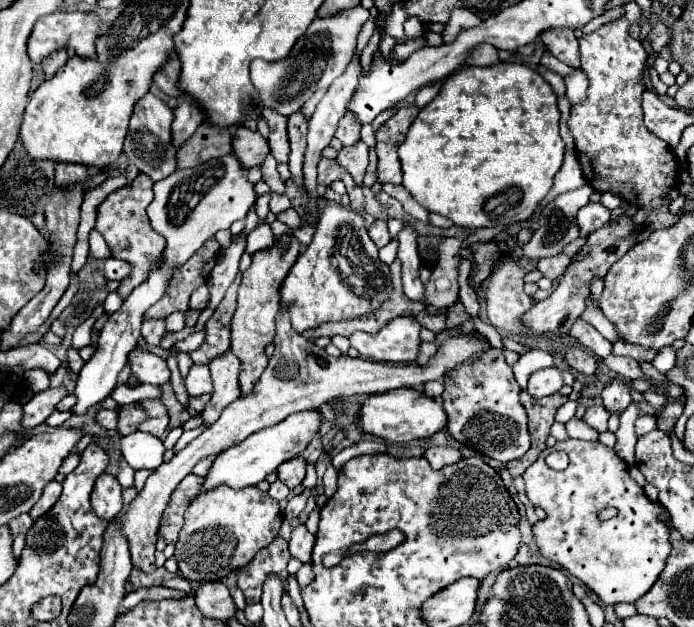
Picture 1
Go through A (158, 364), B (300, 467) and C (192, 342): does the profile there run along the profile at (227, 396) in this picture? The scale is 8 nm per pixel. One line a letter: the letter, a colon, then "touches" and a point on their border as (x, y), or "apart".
A: apart
B: apart
C: apart

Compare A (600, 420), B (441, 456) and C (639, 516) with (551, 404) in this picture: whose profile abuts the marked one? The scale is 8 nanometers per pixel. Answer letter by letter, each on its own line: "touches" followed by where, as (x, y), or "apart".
A: apart
B: apart
C: touches (533, 462)

